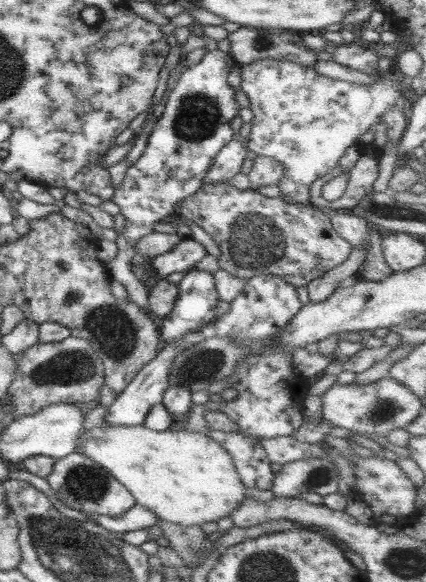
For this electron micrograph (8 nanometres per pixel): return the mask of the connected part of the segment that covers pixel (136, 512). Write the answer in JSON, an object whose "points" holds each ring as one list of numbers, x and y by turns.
{"points":[[135,504,127,513,117,517,95,514,85,514,85,516,93,520,97,526,117,536,156,526,158,518,139,504]]}

